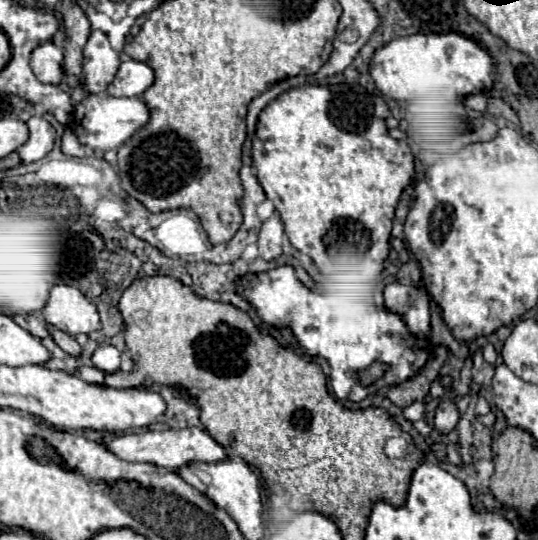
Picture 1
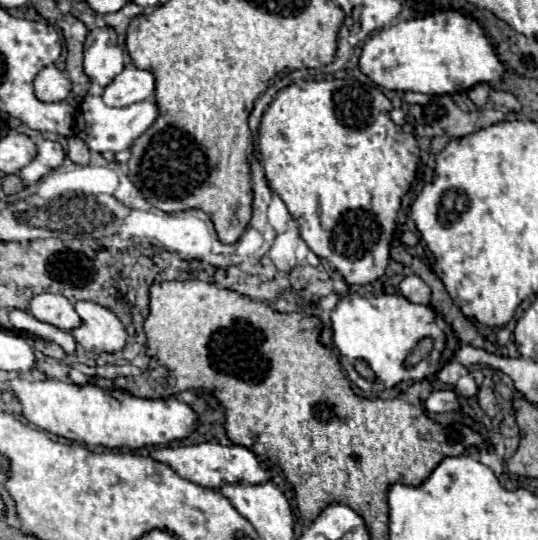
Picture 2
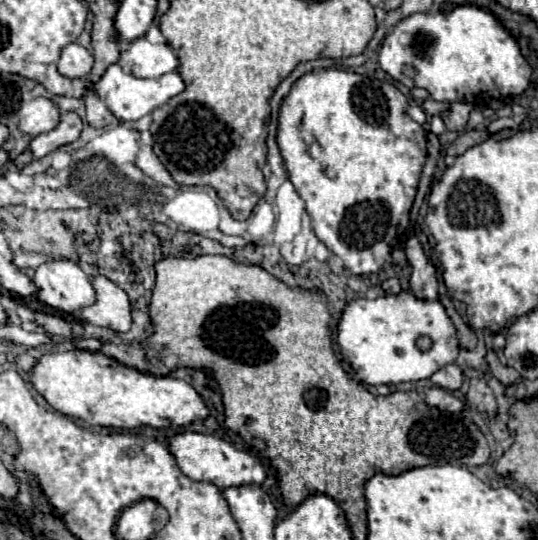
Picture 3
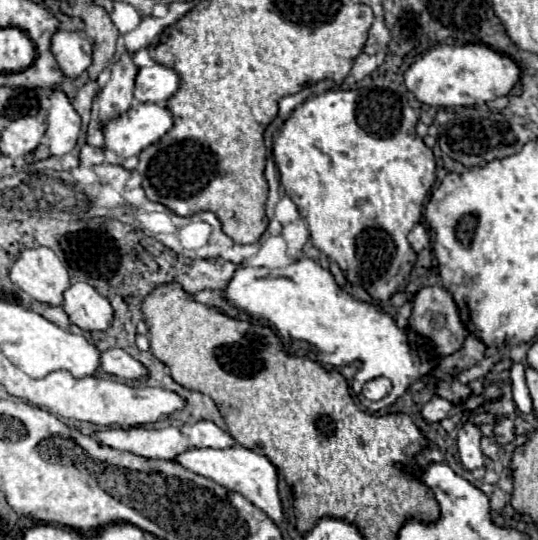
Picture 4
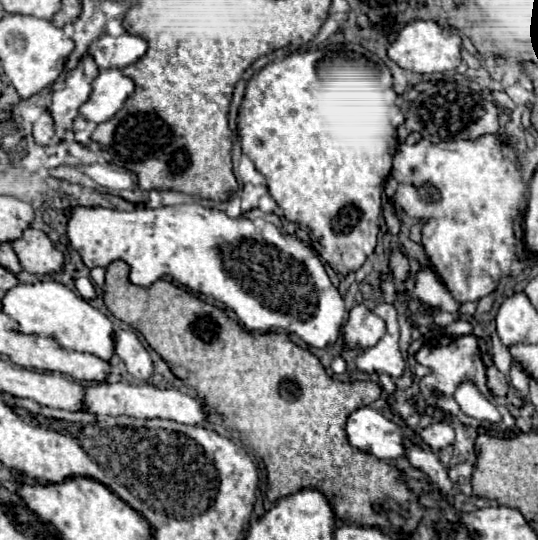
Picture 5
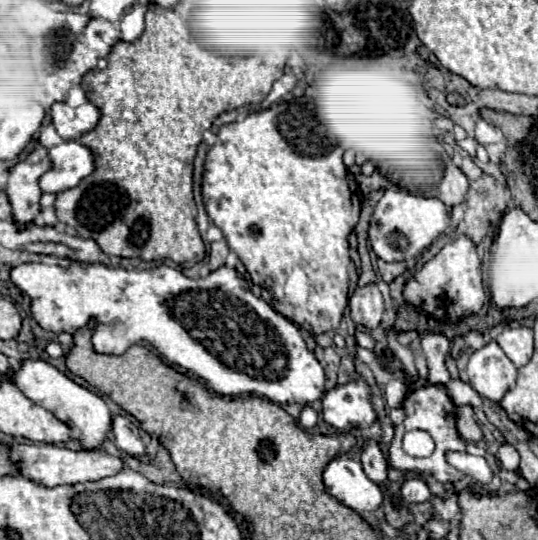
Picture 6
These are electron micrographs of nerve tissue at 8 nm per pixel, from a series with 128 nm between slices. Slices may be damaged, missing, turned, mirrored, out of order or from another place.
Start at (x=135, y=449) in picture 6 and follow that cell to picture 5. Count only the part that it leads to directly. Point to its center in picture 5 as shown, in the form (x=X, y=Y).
(x=138, y=362)

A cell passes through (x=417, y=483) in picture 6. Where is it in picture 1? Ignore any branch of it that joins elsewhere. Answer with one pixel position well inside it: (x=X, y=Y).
(x=447, y=417)

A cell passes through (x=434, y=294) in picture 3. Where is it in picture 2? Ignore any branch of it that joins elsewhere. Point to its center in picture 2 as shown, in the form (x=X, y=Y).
(x=413, y=288)

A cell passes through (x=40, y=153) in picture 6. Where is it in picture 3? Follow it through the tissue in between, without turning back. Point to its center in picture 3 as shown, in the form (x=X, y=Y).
(x=136, y=15)

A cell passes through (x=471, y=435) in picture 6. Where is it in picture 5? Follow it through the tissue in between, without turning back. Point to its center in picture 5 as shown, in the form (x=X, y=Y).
(x=499, y=387)

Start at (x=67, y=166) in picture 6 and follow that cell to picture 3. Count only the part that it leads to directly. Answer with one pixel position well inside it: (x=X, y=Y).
(x=130, y=99)

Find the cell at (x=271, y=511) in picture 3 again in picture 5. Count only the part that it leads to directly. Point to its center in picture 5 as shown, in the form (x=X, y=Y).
(x=140, y=402)

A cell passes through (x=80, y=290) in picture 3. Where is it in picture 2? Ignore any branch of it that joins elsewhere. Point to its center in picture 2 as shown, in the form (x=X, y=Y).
(x=54, y=309)

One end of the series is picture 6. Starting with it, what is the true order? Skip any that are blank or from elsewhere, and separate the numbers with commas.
6, 5, 4, 1, 2, 3

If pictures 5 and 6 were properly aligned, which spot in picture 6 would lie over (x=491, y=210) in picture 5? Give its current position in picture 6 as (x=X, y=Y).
(x=462, y=254)

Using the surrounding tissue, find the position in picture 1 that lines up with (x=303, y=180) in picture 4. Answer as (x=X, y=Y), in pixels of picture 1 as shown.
(x=273, y=178)

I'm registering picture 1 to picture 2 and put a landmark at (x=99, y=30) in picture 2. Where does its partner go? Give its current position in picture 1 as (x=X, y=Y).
(x=104, y=19)

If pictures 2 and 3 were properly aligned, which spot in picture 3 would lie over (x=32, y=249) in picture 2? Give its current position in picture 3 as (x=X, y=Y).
(x=36, y=213)

